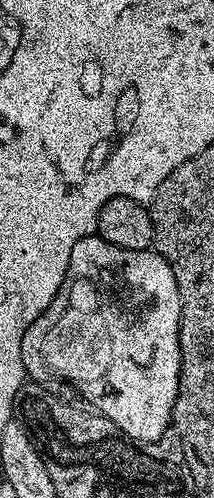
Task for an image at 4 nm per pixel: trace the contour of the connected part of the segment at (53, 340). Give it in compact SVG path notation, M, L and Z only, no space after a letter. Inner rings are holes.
M98 233L81 237L77 245L73 245L73 253L69 253L69 269L67 270L67 282L57 293L55 300L33 321L33 325L27 327L27 340L23 343L23 360L27 367L35 371L35 375L45 374L45 369L57 377L76 379L79 387L84 387L91 399L99 403L102 411L107 411L111 419L115 419L118 428L126 428L130 435L138 435L139 440L162 440L166 431L171 427L171 414L173 404L179 388L179 374L181 373L181 349L173 338L179 334L179 322L181 321L181 293L177 289L177 281L173 269L163 260L162 255L154 250L134 251L133 249L121 249L109 241L102 239Z

